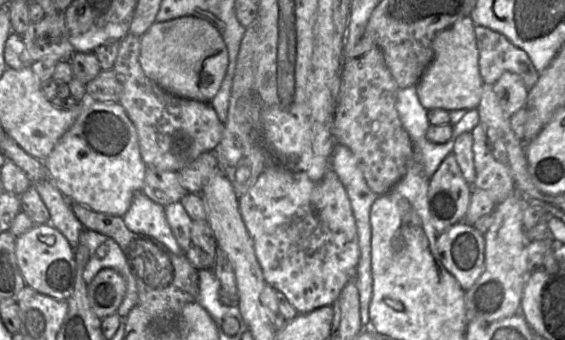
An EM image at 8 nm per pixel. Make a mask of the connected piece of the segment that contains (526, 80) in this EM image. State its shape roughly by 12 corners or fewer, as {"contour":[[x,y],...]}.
{"contour":[[475,26],[479,72],[493,86],[504,72],[527,89],[540,73],[501,33]]}

